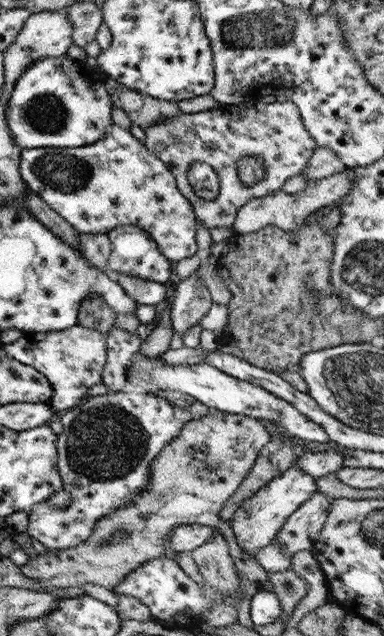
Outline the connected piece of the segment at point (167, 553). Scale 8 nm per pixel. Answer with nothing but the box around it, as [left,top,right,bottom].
[18,409,271,590]

